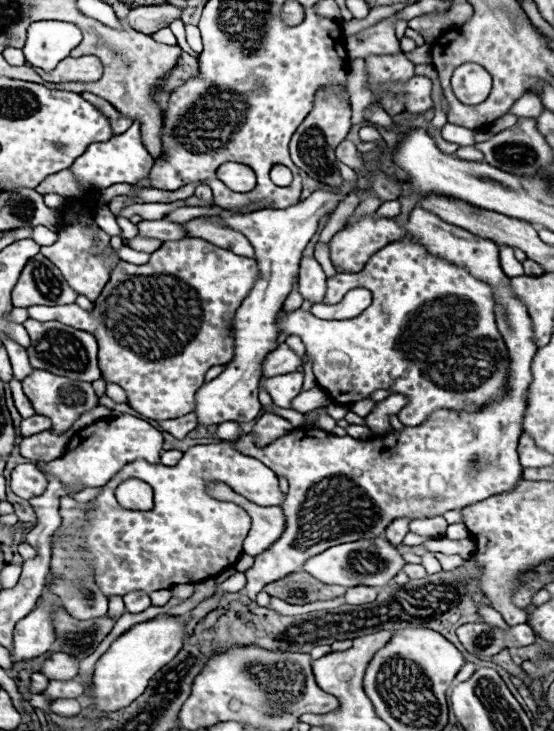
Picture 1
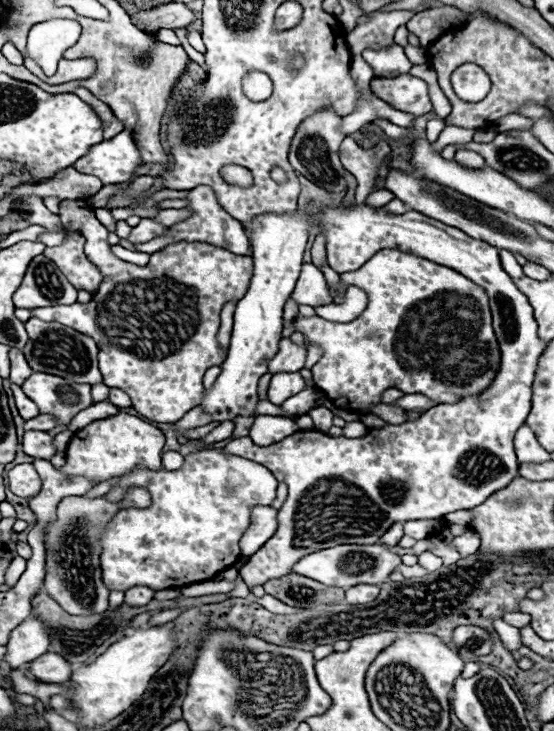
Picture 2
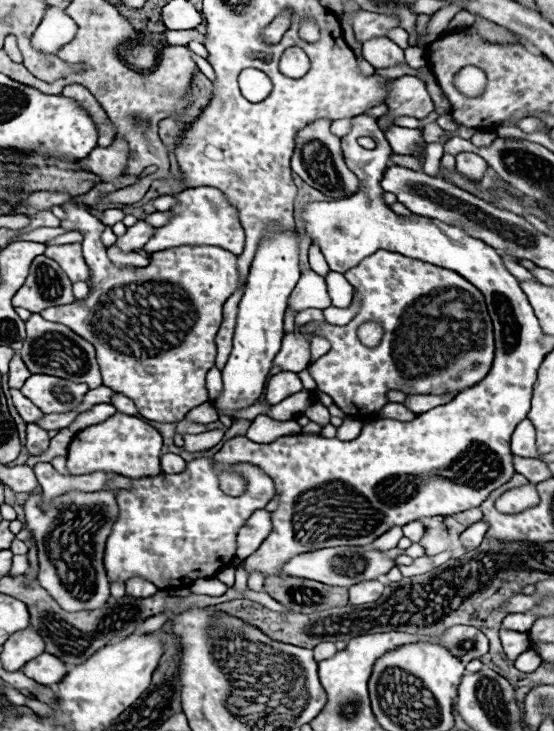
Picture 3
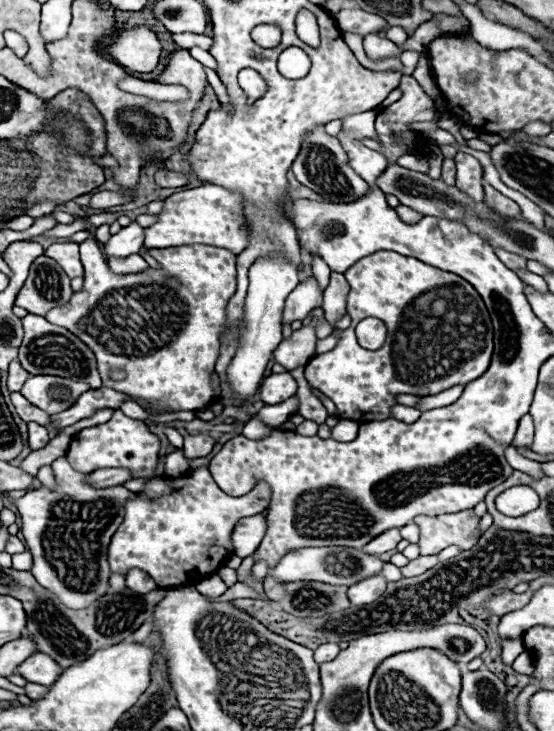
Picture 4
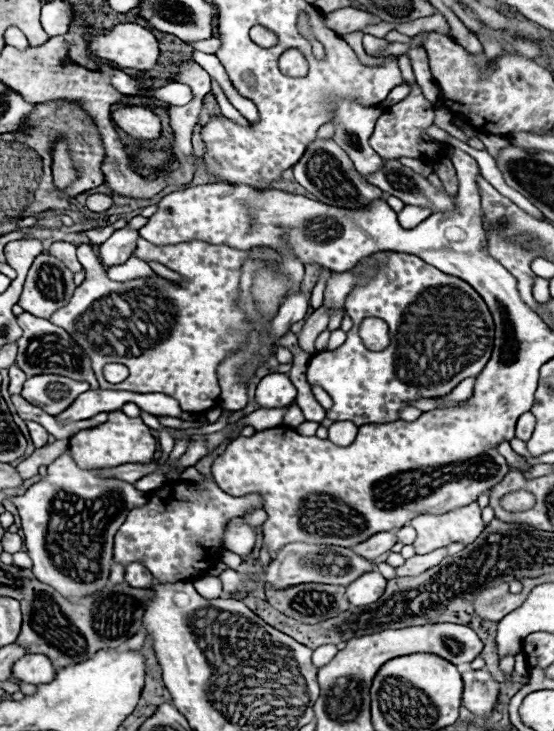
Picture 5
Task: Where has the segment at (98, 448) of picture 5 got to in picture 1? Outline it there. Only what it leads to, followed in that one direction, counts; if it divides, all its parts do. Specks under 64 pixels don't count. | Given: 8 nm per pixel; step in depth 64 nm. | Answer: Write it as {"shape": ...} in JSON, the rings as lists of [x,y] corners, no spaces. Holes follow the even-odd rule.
{"shape":[[[120,414],[116,418],[106,418],[98,420],[82,430],[78,430],[64,456],[58,460],[52,460],[46,464],[46,470],[50,474],[56,474],[64,486],[78,486],[78,488],[94,488],[94,486],[104,486],[104,482],[112,480],[126,464],[134,460],[146,460],[150,464],[160,462],[160,452],[162,452],[162,432],[150,426],[148,422],[130,416],[130,414]]]}

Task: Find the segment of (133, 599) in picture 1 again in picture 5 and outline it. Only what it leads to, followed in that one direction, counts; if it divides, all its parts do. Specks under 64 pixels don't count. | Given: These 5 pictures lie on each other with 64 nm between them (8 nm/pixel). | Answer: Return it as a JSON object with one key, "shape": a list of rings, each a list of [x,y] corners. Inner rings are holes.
{"shape":[[[132,562],[126,566],[126,582],[134,588],[148,588],[152,584],[152,574],[140,564],[140,562]]]}

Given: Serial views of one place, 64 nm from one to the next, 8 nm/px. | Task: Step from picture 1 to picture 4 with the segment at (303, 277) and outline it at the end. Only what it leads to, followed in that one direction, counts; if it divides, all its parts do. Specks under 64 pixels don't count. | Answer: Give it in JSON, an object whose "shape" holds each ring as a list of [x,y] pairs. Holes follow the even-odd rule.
{"shape":[[[314,278],[300,282],[286,298],[284,312],[282,312],[282,324],[304,320],[318,306],[322,306],[322,292],[318,290],[318,282]]]}

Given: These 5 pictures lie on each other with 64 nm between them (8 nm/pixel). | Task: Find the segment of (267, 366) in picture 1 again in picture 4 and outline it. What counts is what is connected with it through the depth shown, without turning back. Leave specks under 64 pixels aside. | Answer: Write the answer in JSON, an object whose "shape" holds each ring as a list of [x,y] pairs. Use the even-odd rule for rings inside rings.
{"shape":[[[310,318],[308,324],[304,322],[304,326],[292,332],[288,340],[280,342],[280,346],[274,350],[274,360],[282,364],[286,370],[306,366],[316,352],[316,326],[316,318]]]}

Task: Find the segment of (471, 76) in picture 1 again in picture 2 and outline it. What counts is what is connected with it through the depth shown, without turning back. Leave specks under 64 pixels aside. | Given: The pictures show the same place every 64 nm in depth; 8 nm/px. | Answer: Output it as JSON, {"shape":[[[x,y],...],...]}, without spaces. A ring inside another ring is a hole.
{"shape":[[[464,64],[452,74],[452,86],[454,92],[466,102],[480,102],[480,98],[488,94],[490,78],[480,66]]]}

